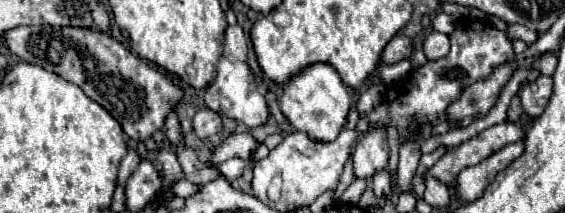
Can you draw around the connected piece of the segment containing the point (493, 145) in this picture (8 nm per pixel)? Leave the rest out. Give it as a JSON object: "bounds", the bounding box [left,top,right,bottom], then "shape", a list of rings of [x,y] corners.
{"bounds":[427,121,523,185],"shape":[[[513,121],[493,125],[493,127],[485,129],[485,131],[481,131],[477,137],[461,143],[453,151],[447,151],[427,171],[427,175],[433,175],[435,179],[439,179],[439,181],[443,181],[447,185],[453,185],[459,171],[463,171],[465,167],[481,163],[483,159],[491,157],[495,151],[499,151],[505,145],[511,145],[511,143],[515,143],[519,139],[523,139],[521,125],[517,125]]]}

